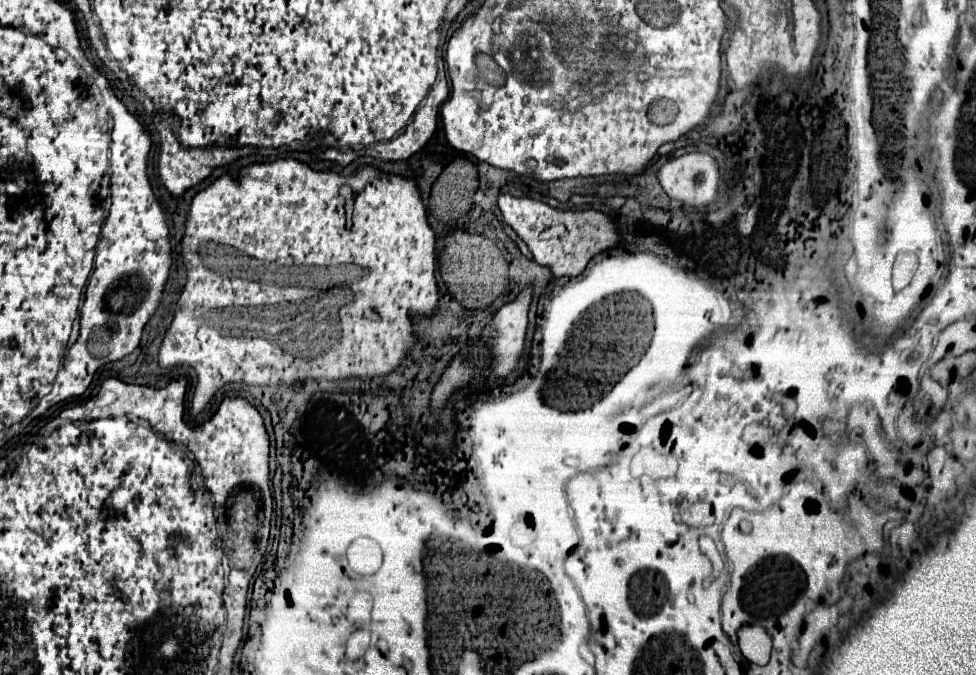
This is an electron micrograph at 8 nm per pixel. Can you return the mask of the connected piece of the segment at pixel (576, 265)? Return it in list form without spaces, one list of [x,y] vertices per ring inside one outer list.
[[[501,194],[497,206],[501,210],[503,222],[509,224],[531,250],[533,260],[549,268],[553,276],[579,276],[595,254],[619,244],[615,222],[597,210],[565,212],[533,198],[515,198],[511,194]]]

